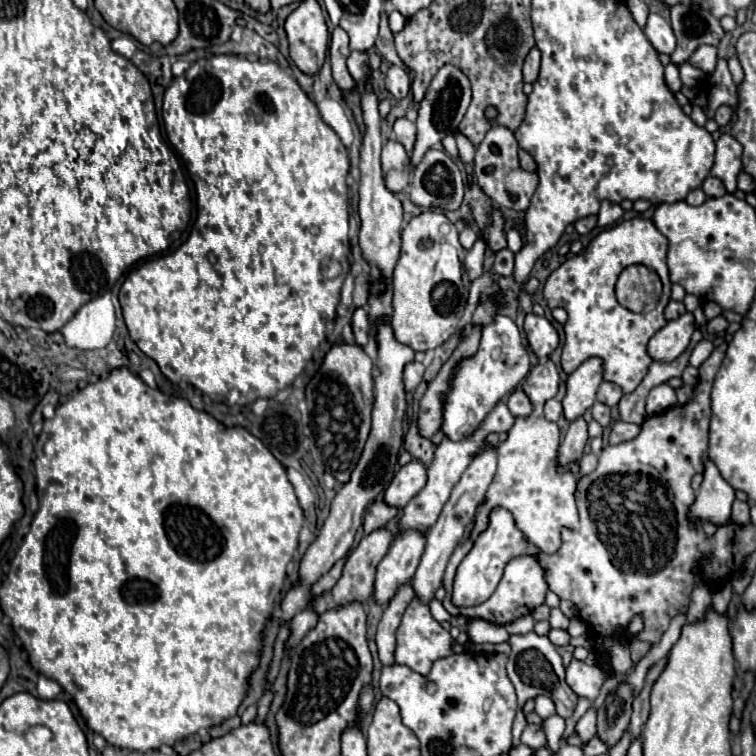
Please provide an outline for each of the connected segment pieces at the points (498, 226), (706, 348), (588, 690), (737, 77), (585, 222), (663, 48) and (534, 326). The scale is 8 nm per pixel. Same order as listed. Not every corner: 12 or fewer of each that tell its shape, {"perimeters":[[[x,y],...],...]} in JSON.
{"perimeters":[[[491,210],[491,228],[487,234],[489,246],[499,252],[507,246],[503,216]],[[707,340],[695,346],[689,364],[699,368],[713,352]],[[579,660],[567,666],[569,688],[591,702],[607,672]],[[737,56],[727,60],[735,86],[743,80],[743,68]],[[585,216],[575,222],[579,234],[589,234],[597,226],[597,216]],[[649,14],[645,36],[659,54],[675,50],[671,24]],[[527,314],[523,330],[539,360],[559,344],[557,330],[543,316]]]}

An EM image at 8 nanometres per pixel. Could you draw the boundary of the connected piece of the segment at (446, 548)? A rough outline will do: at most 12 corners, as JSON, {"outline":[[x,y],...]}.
{"outline":[[499,434],[471,460],[427,532],[411,586],[429,604],[495,476]]}

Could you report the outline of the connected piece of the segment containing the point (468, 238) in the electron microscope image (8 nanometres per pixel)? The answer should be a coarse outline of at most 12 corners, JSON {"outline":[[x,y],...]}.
{"outline":[[465,222],[465,230],[459,234],[461,246],[471,250],[477,240],[477,230]]}

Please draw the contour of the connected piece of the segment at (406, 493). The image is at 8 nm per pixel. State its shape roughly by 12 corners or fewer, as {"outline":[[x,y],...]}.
{"outline":[[417,460],[401,466],[383,500],[403,508],[427,482]]}

